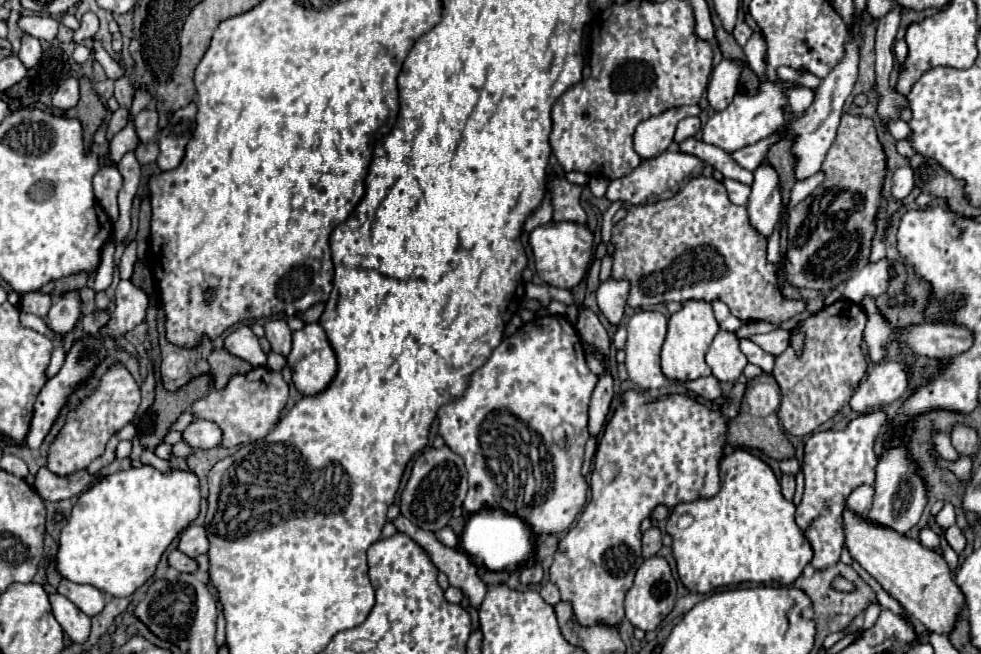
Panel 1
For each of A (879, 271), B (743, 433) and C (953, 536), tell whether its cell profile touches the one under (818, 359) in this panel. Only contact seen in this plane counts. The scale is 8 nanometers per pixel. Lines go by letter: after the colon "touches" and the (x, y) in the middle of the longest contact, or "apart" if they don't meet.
A: touches (850, 300)
B: touches (780, 424)
C: apart

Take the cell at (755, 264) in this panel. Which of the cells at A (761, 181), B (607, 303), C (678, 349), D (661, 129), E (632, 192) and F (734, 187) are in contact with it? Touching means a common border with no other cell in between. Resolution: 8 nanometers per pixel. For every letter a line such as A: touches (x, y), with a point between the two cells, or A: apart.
A: touches (753, 224)
B: touches (629, 284)
C: touches (697, 299)
D: apart
E: touches (672, 195)
F: touches (729, 196)

